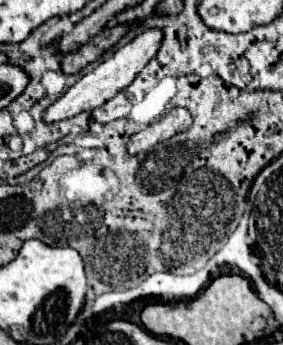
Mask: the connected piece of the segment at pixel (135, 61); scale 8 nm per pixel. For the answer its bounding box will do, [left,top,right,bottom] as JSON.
[43,28,163,124]

